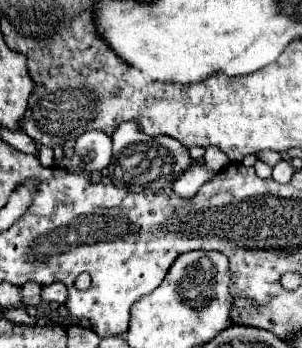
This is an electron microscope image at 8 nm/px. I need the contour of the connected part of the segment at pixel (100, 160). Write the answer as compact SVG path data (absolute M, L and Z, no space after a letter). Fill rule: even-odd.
M86 132L76 138L74 156L62 158L62 162L58 164L70 170L94 172L106 168L110 164L110 158L112 158L112 140L102 132Z

